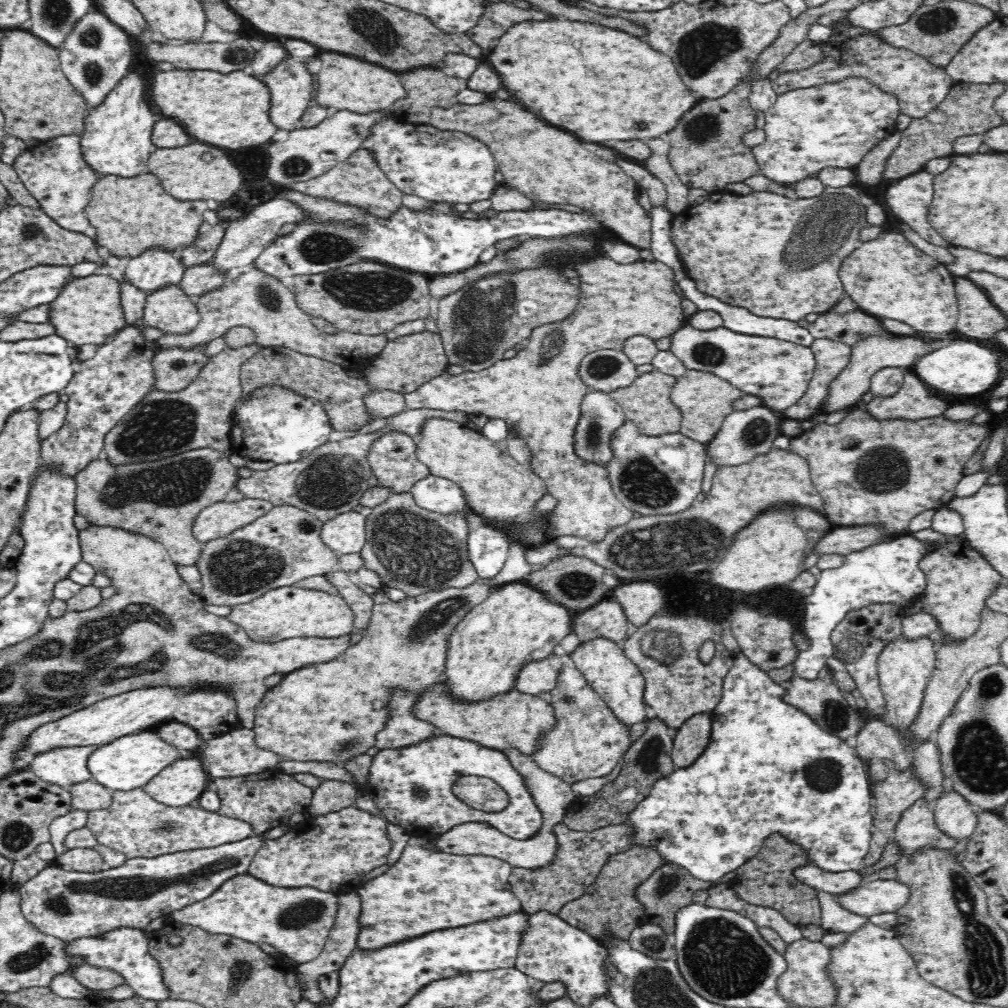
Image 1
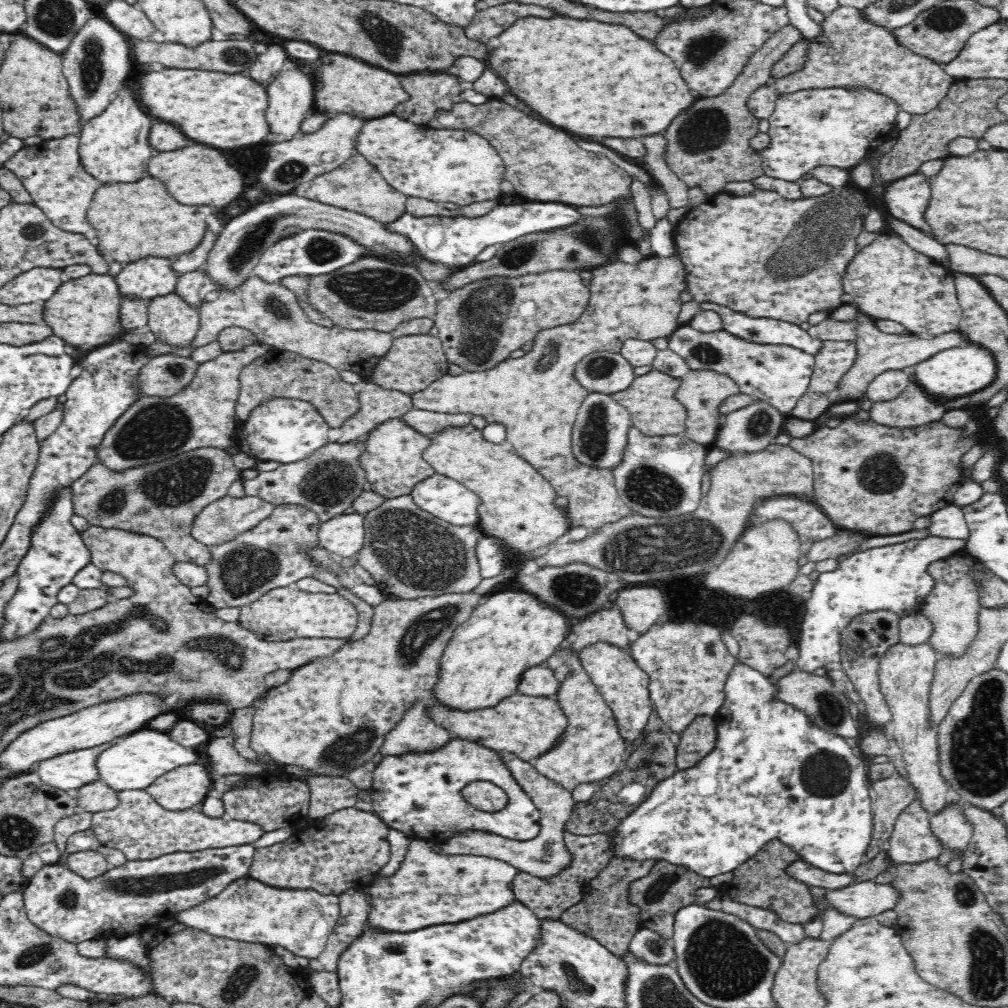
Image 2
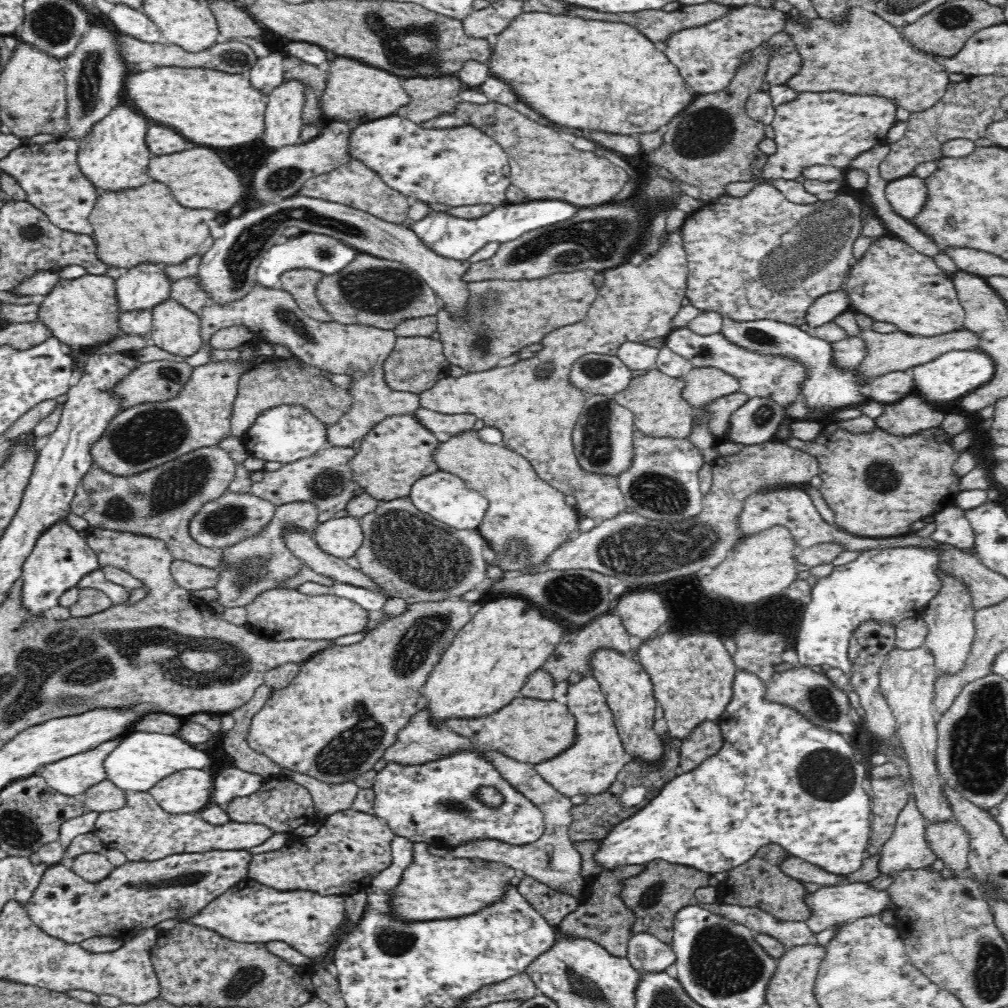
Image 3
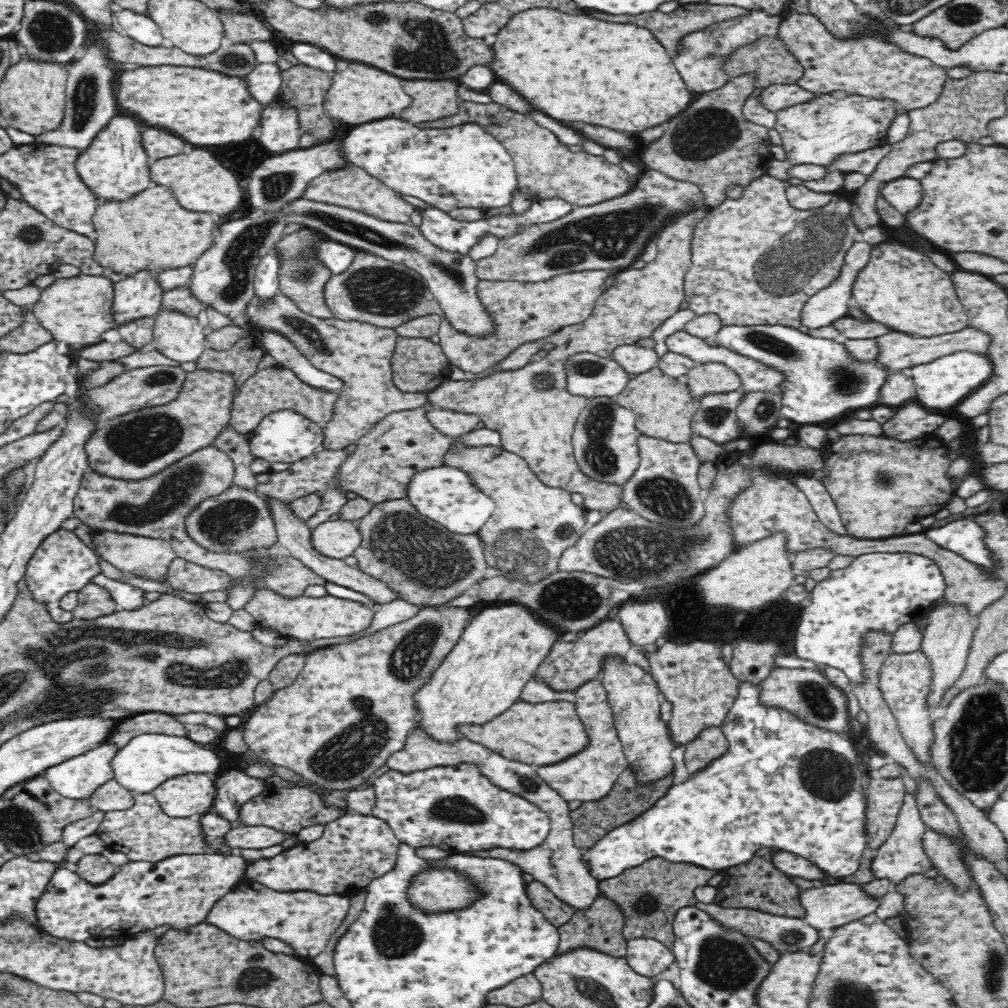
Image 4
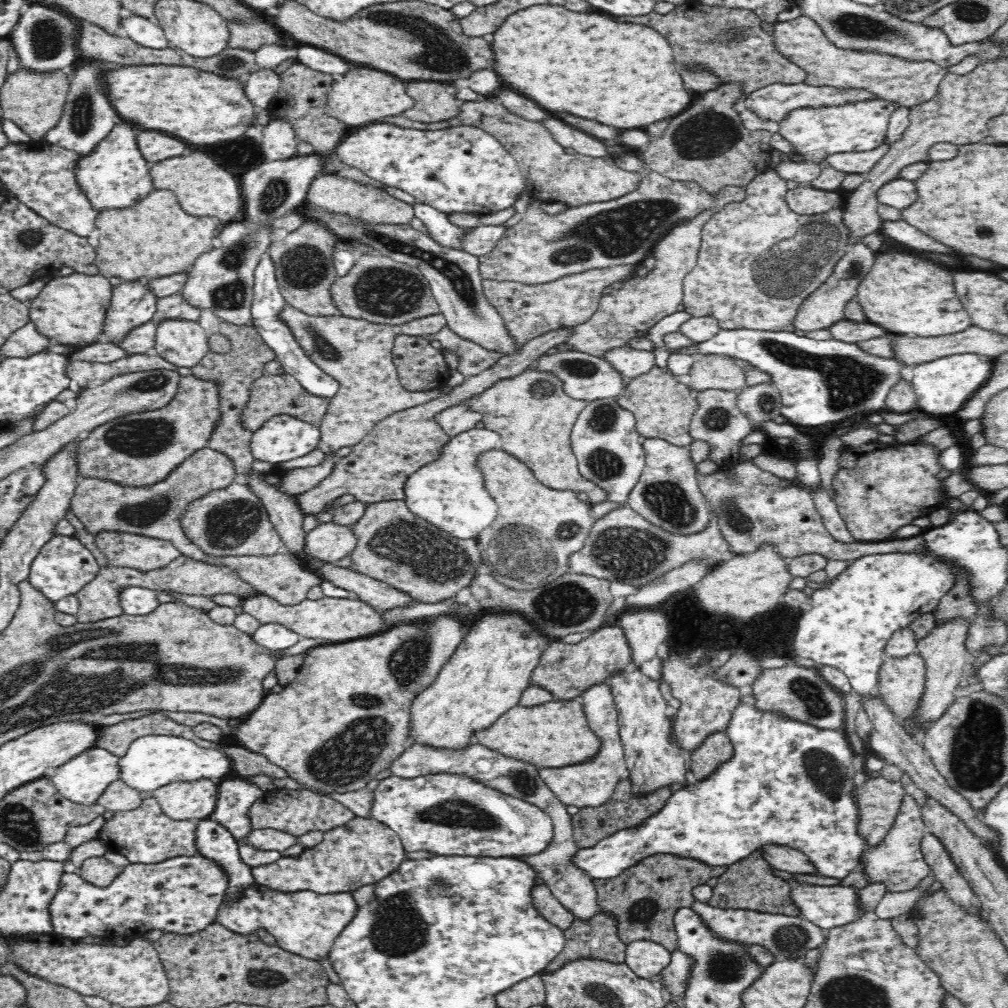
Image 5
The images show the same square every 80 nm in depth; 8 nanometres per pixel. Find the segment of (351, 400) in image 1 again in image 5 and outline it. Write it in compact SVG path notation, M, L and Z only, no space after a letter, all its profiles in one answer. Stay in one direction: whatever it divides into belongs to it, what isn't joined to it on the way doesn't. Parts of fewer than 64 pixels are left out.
M285 373L282 375L262 375L254 381L251 395L244 410L243 425L248 430L258 430L266 421L276 416L292 416L307 423L319 421L327 414L329 400L312 396L294 376Z

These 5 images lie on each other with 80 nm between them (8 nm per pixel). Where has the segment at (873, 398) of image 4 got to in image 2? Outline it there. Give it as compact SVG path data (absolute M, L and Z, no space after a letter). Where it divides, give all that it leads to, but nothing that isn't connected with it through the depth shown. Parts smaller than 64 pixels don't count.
M702 304L702 311L712 310L721 317L724 331L749 344L761 346L790 346L802 350L812 357L818 356L824 342L813 338L808 331L796 323L773 320L772 318L749 318L732 309L713 304Z

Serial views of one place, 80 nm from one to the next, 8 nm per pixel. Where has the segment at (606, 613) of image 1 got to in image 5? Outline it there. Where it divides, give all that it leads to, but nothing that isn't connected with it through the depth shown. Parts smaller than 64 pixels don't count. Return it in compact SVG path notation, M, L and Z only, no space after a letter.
M604 624L589 637L577 644L551 640L548 648L540 654L538 666L533 672L530 683L552 693L558 700L578 699L588 687L606 683L610 678L624 671L631 661L628 639L619 624Z

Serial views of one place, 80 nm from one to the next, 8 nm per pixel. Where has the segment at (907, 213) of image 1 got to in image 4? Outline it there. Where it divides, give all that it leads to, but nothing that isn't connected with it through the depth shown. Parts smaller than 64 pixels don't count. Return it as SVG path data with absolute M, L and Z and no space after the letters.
M902 176L884 183L879 195L882 195L896 210L905 214L920 204L922 187L918 179Z

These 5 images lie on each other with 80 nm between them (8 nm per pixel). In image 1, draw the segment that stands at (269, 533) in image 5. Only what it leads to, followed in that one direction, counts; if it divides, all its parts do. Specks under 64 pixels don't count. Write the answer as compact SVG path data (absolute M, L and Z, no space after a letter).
M246 497L236 502L216 502L199 512L193 522L193 535L202 543L224 538L268 514L274 507L267 500Z

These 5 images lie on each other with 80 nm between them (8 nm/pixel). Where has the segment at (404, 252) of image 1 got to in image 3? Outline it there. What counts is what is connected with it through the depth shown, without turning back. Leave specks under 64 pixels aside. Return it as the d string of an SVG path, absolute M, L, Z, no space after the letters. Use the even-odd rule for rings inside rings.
M548 199L530 201L521 205L502 205L495 207L489 214L476 219L464 219L447 214L446 211L432 211L420 221L408 221L408 226L416 233L427 248L440 256L467 260L488 242L508 242L522 236L524 232L550 226L556 222L568 221L578 212L579 207L569 202ZM293 231L293 235L287 234L287 239L279 245L272 246L261 258L256 270L256 284L265 290L276 290L281 287L281 275L286 273L286 270L302 266L313 268L324 275L340 273L354 260L357 253L358 250L354 247L328 235Z

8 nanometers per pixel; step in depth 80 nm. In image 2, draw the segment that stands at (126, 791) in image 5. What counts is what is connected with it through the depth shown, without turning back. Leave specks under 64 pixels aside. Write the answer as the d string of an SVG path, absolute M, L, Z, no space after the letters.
M101 781L88 784L76 791L80 810L92 813L116 808L120 802L118 793Z

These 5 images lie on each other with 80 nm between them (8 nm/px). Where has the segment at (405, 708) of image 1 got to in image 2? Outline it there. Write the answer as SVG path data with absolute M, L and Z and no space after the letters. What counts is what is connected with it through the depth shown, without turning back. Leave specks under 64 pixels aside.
M425 701L415 702L401 721L387 734L379 753L383 756L428 754L447 745L453 734L435 723Z

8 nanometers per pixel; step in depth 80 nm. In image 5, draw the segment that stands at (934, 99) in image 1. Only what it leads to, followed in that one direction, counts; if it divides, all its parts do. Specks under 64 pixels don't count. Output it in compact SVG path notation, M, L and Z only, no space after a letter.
M802 15L788 22L777 21L772 26L772 43L780 55L805 71L805 83L836 88L865 88L877 98L912 107L932 100L940 81L949 72L946 66L932 61L908 62L896 55L874 51L848 51L832 44L812 19Z

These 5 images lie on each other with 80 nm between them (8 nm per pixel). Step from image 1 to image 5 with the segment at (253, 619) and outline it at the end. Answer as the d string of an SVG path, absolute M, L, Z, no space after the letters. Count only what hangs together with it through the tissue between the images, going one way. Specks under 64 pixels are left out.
M258 593L256 596L242 601L243 612L253 616L261 625L282 624L304 638L324 639L334 643L341 643L378 635L393 627L392 623L383 620L381 611L357 597L330 598L323 596L315 601L307 598L296 606L284 606L272 599L272 597L264 593Z

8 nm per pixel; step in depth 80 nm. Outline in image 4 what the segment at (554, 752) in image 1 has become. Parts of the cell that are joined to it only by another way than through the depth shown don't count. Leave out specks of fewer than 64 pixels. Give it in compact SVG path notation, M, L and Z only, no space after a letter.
M596 678L583 684L578 690L575 690L575 694L575 709L590 737L589 745L580 754L576 754L564 762L554 764L554 766L540 766L536 770L544 782L566 803L598 802L613 794L620 774L626 772L629 765L615 727L613 710L607 699L607 690L601 679Z

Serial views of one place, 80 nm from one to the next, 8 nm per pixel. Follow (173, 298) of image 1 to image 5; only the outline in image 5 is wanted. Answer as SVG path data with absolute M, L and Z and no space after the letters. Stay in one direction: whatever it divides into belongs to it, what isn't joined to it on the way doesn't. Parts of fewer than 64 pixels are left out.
M168 319L157 324L155 349L177 368L191 369L211 352L208 339L198 321Z

